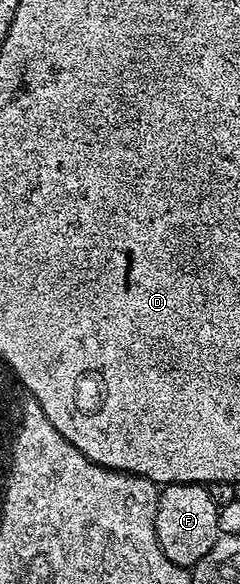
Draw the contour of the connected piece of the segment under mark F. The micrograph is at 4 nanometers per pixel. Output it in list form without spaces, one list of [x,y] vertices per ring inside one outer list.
[[[173,482],[156,495],[156,514],[152,517],[156,543],[166,561],[173,567],[191,568],[216,541],[216,512],[218,507],[204,495],[205,487],[195,482]]]

